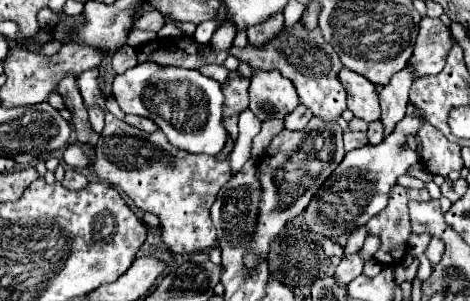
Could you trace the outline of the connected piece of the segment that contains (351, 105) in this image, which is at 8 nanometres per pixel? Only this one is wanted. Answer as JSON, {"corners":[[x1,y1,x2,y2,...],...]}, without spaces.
{"corners":[[346,67,340,73,340,81,348,95,348,109,354,113,354,117,364,119,366,123,378,121,380,105,378,105,378,93,376,93,374,83,366,81,366,77,362,77]]}

